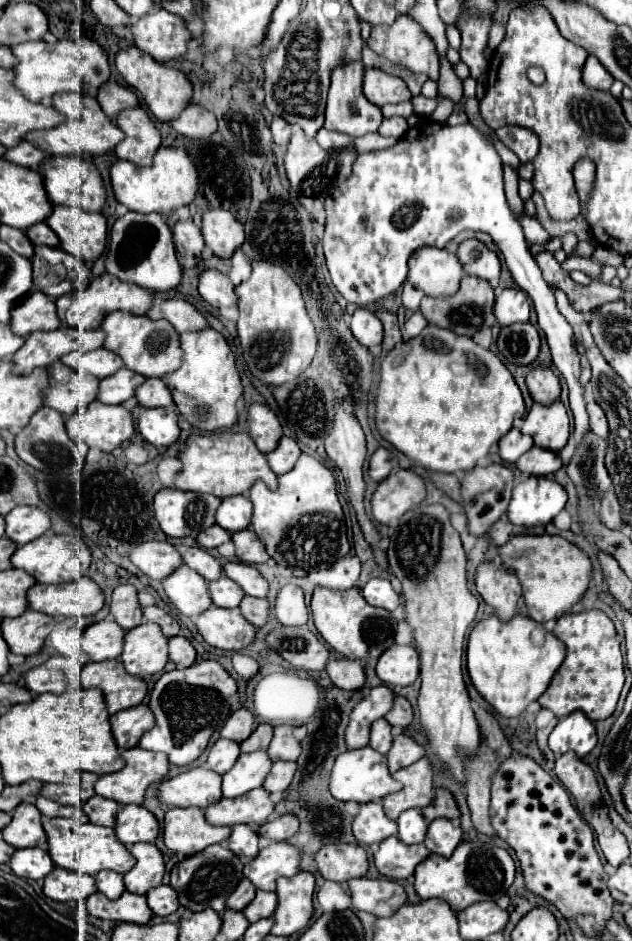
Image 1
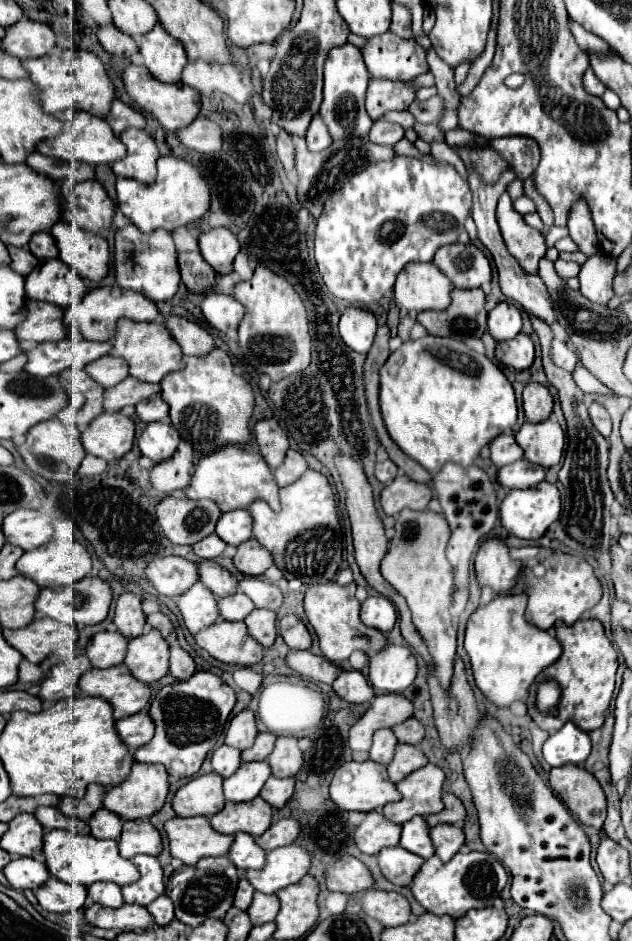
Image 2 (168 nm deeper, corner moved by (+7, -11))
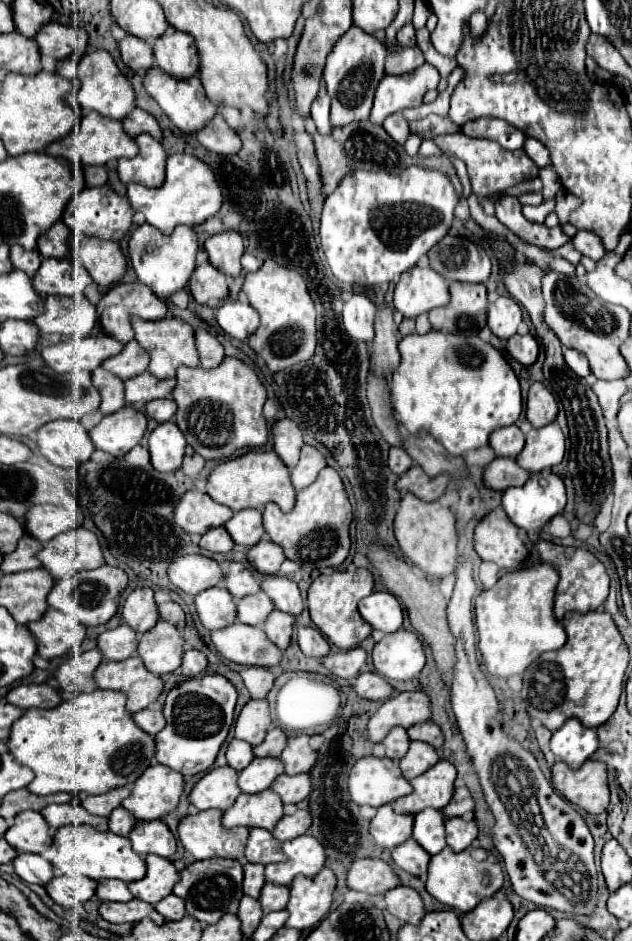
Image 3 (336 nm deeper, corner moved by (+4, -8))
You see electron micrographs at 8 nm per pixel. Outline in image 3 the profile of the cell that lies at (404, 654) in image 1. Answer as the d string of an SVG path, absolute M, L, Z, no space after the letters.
M394 631L374 645L372 661L382 677L392 681L410 681L422 671L426 657L416 633Z

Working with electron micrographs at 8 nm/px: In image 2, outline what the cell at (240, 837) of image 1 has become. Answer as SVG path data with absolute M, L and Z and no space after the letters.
M239 832L227 854L239 870L257 870L265 866L265 850L253 840L251 834Z

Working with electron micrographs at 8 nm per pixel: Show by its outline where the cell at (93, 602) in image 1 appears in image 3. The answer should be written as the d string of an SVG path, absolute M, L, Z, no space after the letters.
M102 565L98 569L82 571L76 573L76 577L58 581L48 595L48 605L66 615L76 615L84 625L102 625L116 613L120 595L126 585L128 585L128 575L122 569Z

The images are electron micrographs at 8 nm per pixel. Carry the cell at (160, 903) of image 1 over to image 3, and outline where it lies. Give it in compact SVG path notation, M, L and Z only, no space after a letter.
M168 895L164 897L158 905L156 905L156 911L166 919L182 919L186 915L184 911L184 901L180 897L174 897L174 895Z

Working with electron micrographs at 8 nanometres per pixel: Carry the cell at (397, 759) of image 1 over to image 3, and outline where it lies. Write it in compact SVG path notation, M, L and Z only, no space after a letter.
M410 741L408 753L400 759L400 769L402 769L402 775L410 781L410 779L422 775L424 771L428 771L436 761L438 761L438 755L436 755L434 747L430 747L428 743Z

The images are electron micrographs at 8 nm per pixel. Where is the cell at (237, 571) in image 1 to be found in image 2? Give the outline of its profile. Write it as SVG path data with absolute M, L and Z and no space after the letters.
M245 578L239 582L239 590L255 602L257 608L267 608L267 610L279 610L283 604L283 594L281 590L263 580L263 578Z

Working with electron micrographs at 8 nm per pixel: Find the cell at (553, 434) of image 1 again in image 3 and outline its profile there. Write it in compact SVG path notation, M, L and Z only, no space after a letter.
M556 421L540 429L530 429L526 433L526 445L522 453L516 457L516 461L524 469L530 469L532 473L538 473L546 467L554 467L562 459L564 459L564 433Z

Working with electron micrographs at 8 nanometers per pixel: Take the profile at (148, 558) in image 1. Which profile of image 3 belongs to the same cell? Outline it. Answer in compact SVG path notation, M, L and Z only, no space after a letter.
M202 555L176 557L168 565L170 583L188 595L196 595L208 587L218 585L222 575L222 567L214 559Z

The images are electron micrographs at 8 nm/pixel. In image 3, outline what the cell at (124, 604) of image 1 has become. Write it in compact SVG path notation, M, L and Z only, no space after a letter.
M136 587L122 605L122 619L136 633L146 633L158 621L158 609L152 597L154 591L150 587Z

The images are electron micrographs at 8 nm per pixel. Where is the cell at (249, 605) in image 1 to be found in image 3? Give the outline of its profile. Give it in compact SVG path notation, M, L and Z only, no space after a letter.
M272 611L270 617L264 621L262 629L266 633L266 637L278 647L278 649L286 649L292 637L292 625L294 625L294 617L282 611Z

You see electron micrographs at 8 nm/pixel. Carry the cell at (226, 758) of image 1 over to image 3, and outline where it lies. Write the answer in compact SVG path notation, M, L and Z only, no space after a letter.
M240 739L230 741L230 745L226 749L226 761L232 769L242 771L252 759L254 759L254 755L252 755L252 745L250 743L240 741Z

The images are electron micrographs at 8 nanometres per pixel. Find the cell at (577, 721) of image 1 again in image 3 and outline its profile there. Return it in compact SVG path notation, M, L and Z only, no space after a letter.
M568 719L558 731L552 733L550 749L558 761L578 769L598 749L598 735L594 729L584 727L578 719Z

